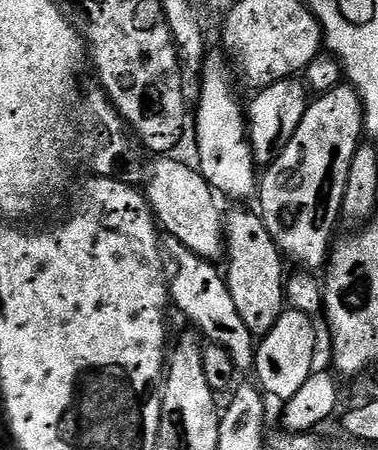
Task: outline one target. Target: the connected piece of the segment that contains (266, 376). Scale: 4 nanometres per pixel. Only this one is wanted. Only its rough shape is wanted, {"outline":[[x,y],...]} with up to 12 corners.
{"outline":[[285,308],[256,346],[259,388],[280,403],[313,373],[315,324]]}

